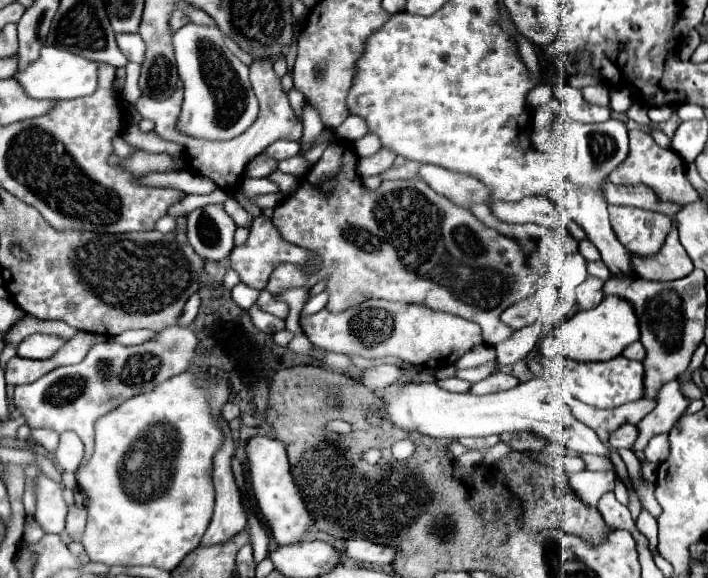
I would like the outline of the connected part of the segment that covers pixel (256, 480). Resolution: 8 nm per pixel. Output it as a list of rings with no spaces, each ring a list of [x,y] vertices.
[[[252,437],[246,443],[246,459],[248,459],[252,493],[254,493],[258,511],[262,513],[264,521],[270,527],[272,539],[278,545],[288,545],[288,543],[296,543],[304,539],[312,525],[312,519],[308,517],[308,511],[304,509],[304,501],[300,501],[300,493],[292,481],[288,459],[284,453],[284,443],[270,437]]]

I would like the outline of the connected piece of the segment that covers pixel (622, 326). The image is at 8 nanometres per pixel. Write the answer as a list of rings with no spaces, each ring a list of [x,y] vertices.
[[[606,295],[600,305],[578,311],[564,325],[556,327],[550,335],[540,341],[540,351],[544,355],[562,355],[576,361],[608,361],[618,357],[630,343],[640,339],[640,321],[636,309],[630,301],[618,295]]]

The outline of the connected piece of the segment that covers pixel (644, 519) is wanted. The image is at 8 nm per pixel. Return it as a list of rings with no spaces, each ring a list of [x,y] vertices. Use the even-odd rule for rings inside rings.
[[[642,507],[640,515],[636,521],[636,527],[639,531],[642,531],[646,537],[648,537],[648,541],[650,541],[650,549],[658,543],[658,539],[656,539],[656,527],[658,527],[658,523],[656,523],[656,519]]]

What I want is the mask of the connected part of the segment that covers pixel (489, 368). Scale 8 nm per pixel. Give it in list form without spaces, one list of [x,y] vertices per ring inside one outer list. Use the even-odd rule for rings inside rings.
[[[492,362],[480,365],[480,367],[472,367],[472,369],[462,369],[462,379],[470,381],[470,383],[476,383],[476,381],[480,381],[491,375],[496,367],[496,362]]]

